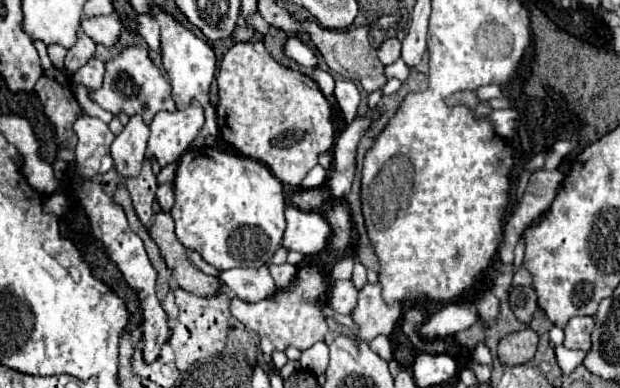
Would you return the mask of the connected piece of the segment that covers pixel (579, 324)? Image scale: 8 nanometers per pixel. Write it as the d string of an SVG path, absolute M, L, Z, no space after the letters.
M584 315L584 317L572 317L568 321L568 325L564 327L564 333L566 333L564 347L588 351L590 345L592 345L592 341L590 341L592 329L594 329L594 317L588 317L588 315Z

